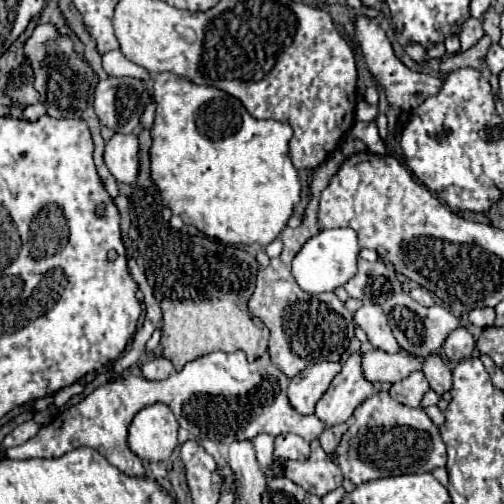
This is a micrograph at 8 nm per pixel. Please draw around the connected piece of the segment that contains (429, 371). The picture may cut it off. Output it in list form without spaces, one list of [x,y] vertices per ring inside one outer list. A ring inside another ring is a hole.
[[[428,355],[422,363],[422,373],[426,375],[430,387],[438,395],[442,395],[444,391],[448,391],[452,387],[452,371],[440,355]]]

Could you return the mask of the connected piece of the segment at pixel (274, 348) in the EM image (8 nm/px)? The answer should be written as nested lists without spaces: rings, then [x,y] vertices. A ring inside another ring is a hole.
[[[334,151],[334,155],[330,155],[330,159],[326,159],[326,163],[320,165],[320,169],[312,181],[312,201],[306,207],[304,223],[296,229],[292,229],[292,227],[282,229],[280,239],[284,243],[284,249],[278,257],[270,259],[270,265],[266,269],[258,269],[256,289],[248,299],[248,311],[254,317],[258,317],[270,331],[270,339],[268,339],[270,359],[288,379],[298,375],[308,365],[314,365],[320,361],[340,361],[350,339],[354,337],[352,313],[344,307],[344,303],[332,293],[310,295],[310,293],[302,291],[290,273],[290,263],[292,263],[294,255],[300,251],[300,247],[304,245],[304,241],[320,231],[320,227],[316,223],[318,195],[328,185],[332,175],[338,171],[342,161],[344,161],[344,155],[340,151]]]

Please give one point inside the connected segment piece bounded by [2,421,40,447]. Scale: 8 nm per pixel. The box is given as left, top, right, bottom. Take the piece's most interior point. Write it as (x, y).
(22, 433)

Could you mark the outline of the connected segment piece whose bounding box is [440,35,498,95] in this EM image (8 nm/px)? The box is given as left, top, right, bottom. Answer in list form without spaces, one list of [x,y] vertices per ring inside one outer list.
[[[484,35],[474,47],[470,47],[468,51],[462,51],[462,53],[456,53],[456,55],[450,55],[450,57],[444,57],[442,63],[440,63],[440,71],[442,73],[452,73],[456,69],[462,69],[462,67],[474,67],[482,73],[484,79],[488,79],[488,83],[492,85],[492,91],[498,95],[498,79],[490,73],[490,69],[486,67],[486,51],[490,47],[490,37]]]

